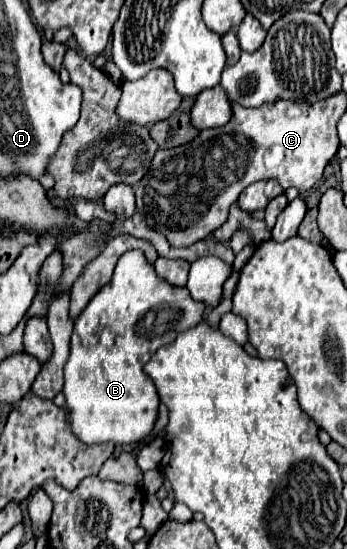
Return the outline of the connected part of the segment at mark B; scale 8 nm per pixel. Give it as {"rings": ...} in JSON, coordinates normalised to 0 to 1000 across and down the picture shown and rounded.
{"rings":[[[366,457],[343,472],[326,508],[239,563],[239,570],[216,585],[205,610],[205,647],[187,661],[182,719],[193,767],[228,803],[251,811],[303,803],[372,811],[418,800],[441,785],[458,745],[458,719],[441,694],[412,679],[412,665],[458,632],[487,628],[522,603],[562,596],[585,581],[579,566],[591,566],[591,556],[562,548],[545,537],[539,523],[493,523],[464,512],[447,501],[441,483],[418,475],[418,464],[406,457]]]}

